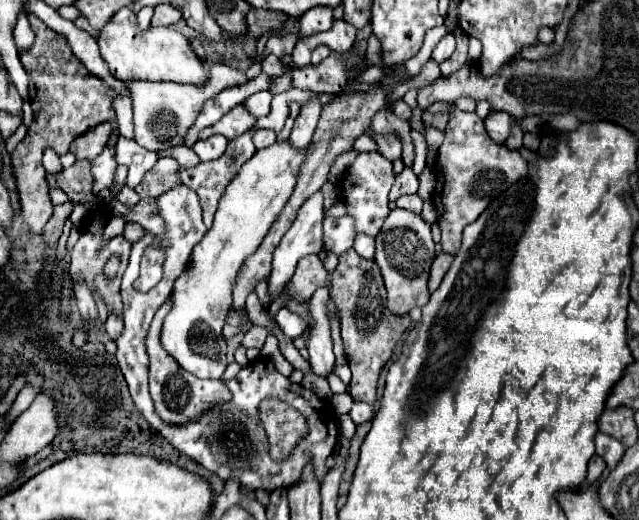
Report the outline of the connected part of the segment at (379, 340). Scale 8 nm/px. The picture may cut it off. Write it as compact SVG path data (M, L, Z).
M354 248L338 256L330 298L340 310L342 340L348 356L348 366L352 370L350 396L360 402L374 402L380 372L392 358L394 346L400 342L410 322L404 322L398 316L390 314L390 310L386 310L384 278L380 278L380 268L376 266L376 260L360 258Z

